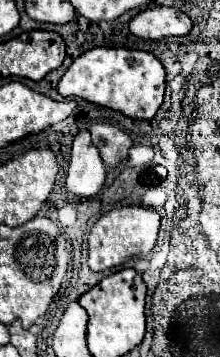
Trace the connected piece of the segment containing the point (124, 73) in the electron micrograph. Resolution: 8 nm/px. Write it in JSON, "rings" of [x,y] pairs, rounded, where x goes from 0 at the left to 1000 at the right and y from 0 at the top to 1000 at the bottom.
{"rings":[[[414,134],[332,168],[323,190],[277,213],[268,263],[286,275],[377,275],[395,286],[486,297],[586,331],[677,336],[741,286],[750,190],[686,146],[586,134]]]}

